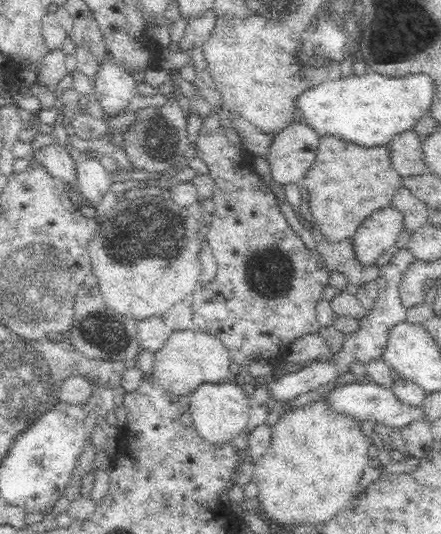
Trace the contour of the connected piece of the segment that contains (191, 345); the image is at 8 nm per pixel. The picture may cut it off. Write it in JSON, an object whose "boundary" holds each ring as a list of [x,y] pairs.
{"boundary":[[[189,329],[172,331],[164,344],[154,351],[151,375],[165,391],[176,396],[191,396],[202,383],[221,382],[230,375],[227,350],[213,335]]]}

